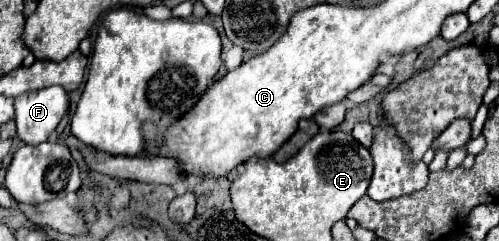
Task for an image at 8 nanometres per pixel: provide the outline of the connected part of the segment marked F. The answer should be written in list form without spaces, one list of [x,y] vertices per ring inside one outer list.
[[[48,86],[36,92],[24,92],[16,98],[18,138],[26,144],[40,144],[56,130],[68,112],[68,92],[60,86]]]

